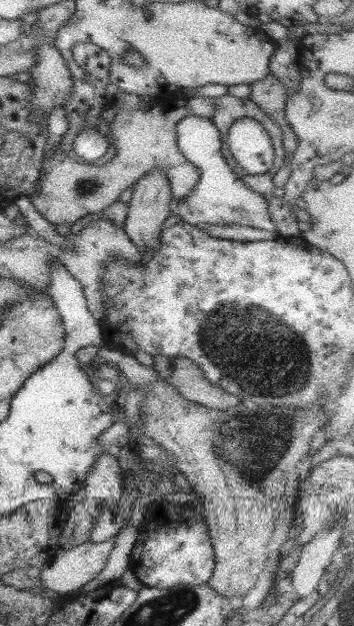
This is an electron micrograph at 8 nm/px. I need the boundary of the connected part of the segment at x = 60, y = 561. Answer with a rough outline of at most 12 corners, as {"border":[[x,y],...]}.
{"border":[[115,540],[58,549],[40,584],[60,595],[98,577]]}

